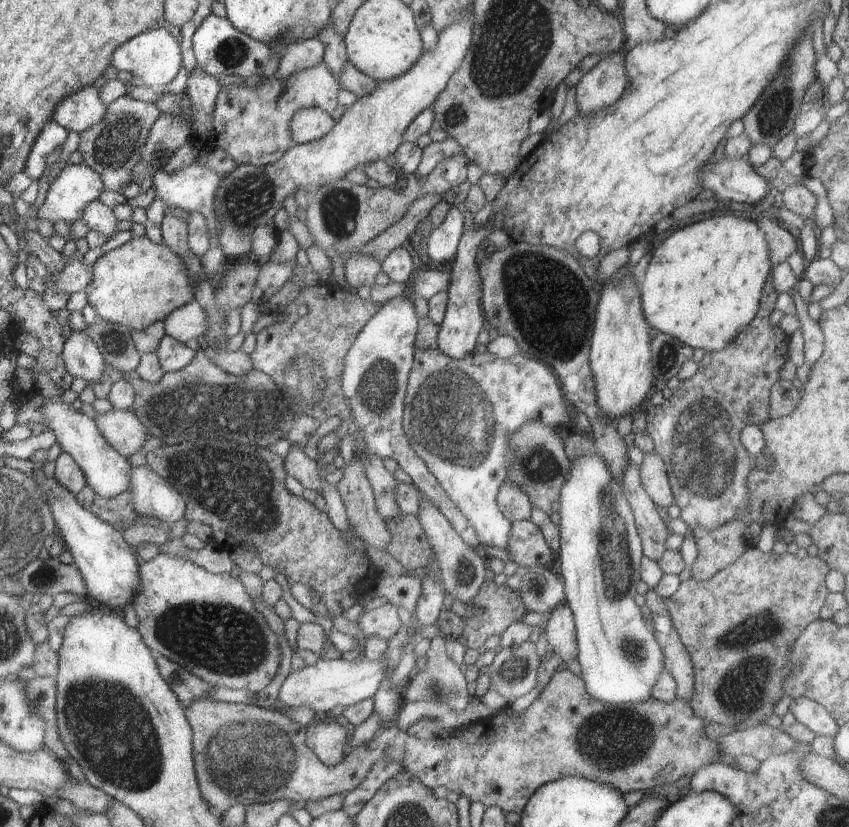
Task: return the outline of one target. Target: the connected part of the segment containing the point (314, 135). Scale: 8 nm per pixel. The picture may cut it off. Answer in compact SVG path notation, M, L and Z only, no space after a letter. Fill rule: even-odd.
M304 108L291 120L294 145L312 142L326 136L336 123L331 113L324 112L324 109Z

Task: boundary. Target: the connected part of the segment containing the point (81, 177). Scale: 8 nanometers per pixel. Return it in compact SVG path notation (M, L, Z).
M82 162L80 164L66 164L62 172L50 183L44 203L38 209L38 218L52 223L64 220L72 224L82 218L84 208L100 196L104 185L103 178L88 165L84 165Z

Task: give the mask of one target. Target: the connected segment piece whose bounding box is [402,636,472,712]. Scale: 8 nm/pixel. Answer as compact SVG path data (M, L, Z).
M442 636L434 637L431 640L430 647L425 655L426 666L423 670L418 669L415 672L415 676L409 681L406 692L402 694L404 703L424 700L431 701L434 698L434 688L436 688L436 695L439 695L438 700L441 699L452 710L462 712L468 706L472 696L468 694L466 689L467 682L466 678L464 678L464 673L446 653L448 641L449 639Z

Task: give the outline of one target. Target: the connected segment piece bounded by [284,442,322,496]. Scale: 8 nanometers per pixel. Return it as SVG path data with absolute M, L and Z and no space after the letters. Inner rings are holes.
M291 442L288 456L284 460L284 469L288 476L292 476L306 489L316 491L322 496L322 478L315 460L311 460L304 447Z

